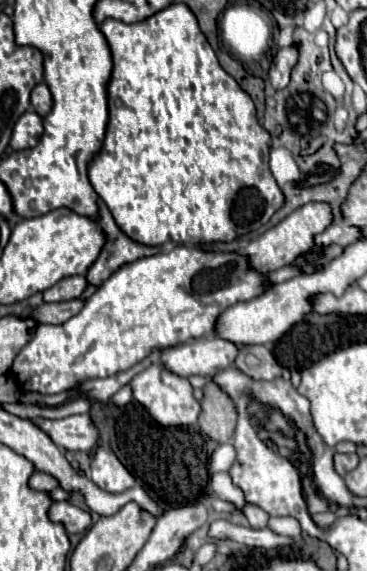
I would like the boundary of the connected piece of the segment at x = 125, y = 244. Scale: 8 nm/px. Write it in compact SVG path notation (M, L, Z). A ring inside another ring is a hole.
M98 198L98 224L106 234L106 244L98 256L98 260L92 264L92 268L88 270L86 278L88 284L96 284L100 286L104 280L108 280L112 276L112 272L116 272L122 264L130 264L138 258L144 256L154 256L160 252L158 246L144 246L134 242L132 238L128 238L118 224L114 222L108 206Z

